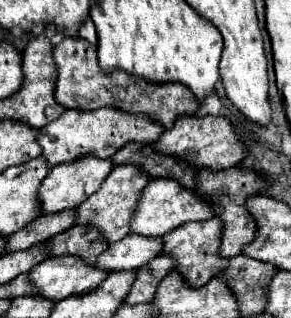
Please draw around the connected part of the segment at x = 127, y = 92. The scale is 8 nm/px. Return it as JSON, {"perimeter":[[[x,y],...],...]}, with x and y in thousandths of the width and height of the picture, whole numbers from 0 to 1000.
{"perimeter":[[[223,116],[189,148],[182,179],[203,223],[189,311],[230,343],[320,349],[340,336],[402,336],[436,355],[505,355],[567,406],[588,406],[622,355],[663,362],[684,349],[670,299],[622,261],[519,261],[416,217],[361,230],[333,198],[333,148],[278,116]]]}

